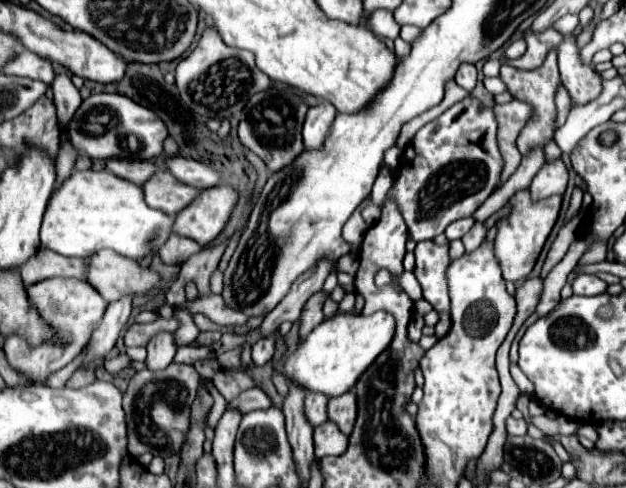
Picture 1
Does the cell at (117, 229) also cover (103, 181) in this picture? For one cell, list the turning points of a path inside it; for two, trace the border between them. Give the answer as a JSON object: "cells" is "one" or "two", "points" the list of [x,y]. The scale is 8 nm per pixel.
{"cells":"one","points":[[108,209]]}

